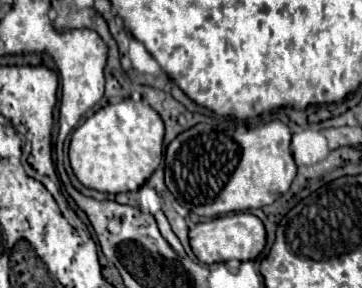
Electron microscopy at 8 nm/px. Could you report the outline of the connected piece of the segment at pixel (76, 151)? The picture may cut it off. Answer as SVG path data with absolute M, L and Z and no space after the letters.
M133 100L107 104L87 118L70 138L73 174L83 186L107 194L139 190L163 161L164 134L163 121L149 104Z

